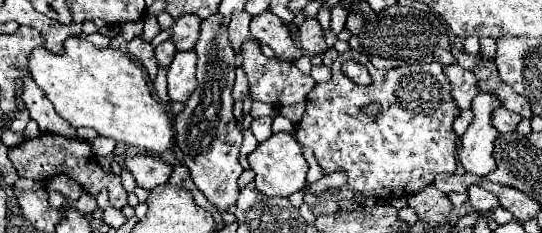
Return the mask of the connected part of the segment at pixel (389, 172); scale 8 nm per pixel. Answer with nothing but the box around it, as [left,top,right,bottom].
[295,51,459,217]

